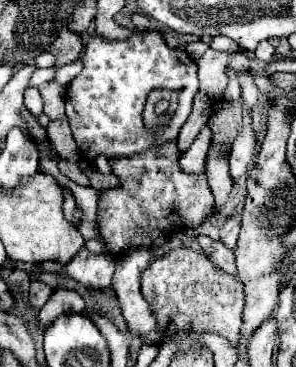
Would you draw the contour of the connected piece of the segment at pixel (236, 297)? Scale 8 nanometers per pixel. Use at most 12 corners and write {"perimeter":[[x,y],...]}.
{"perimeter":[[176,248],[142,272],[160,346],[214,332],[238,346],[242,282]]}

